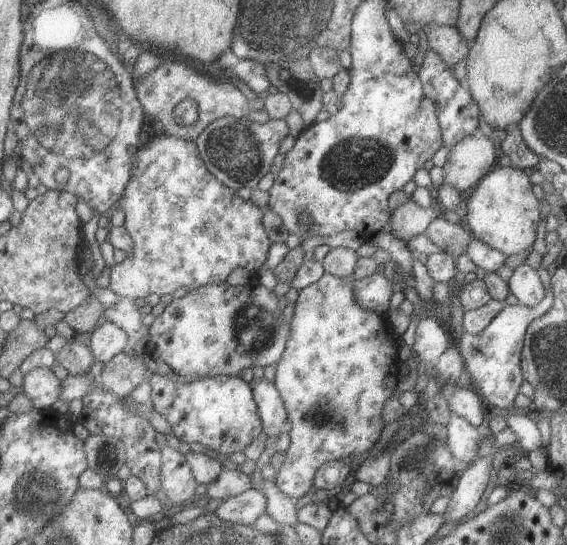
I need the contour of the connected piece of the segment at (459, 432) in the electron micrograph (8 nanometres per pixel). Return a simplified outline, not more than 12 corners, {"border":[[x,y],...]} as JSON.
{"border":[[450,413],[447,448],[470,463],[483,437],[463,417]]}

